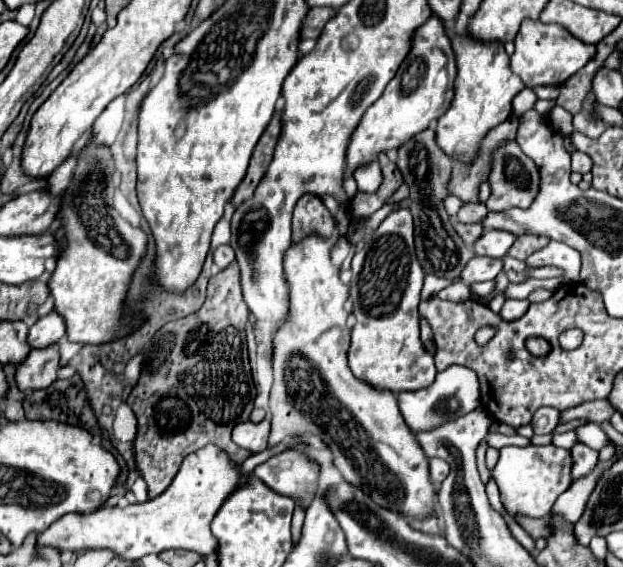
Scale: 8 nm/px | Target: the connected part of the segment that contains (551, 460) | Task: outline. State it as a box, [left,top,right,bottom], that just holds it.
[492,445,572,521]

